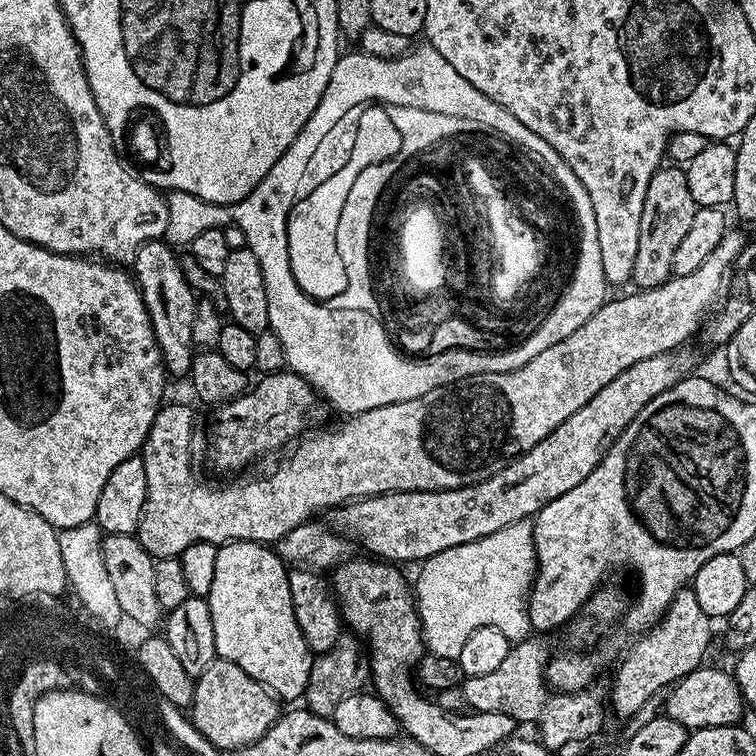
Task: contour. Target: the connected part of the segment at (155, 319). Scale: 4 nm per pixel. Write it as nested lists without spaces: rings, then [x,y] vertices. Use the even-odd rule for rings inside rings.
[[[161,238],[146,242],[130,265],[134,279],[144,299],[152,329],[164,359],[164,370],[169,377],[187,377],[192,370],[192,358],[196,343],[194,342],[194,318],[198,295],[192,289],[180,260],[176,257],[177,249]]]

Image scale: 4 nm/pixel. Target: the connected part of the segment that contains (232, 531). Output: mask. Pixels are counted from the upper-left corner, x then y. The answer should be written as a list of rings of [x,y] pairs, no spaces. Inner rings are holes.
[[[725,231],[722,242],[714,246],[710,258],[706,258],[694,274],[673,275],[662,284],[645,287],[645,292],[632,292],[617,300],[609,299],[588,322],[582,322],[574,334],[547,347],[530,362],[509,372],[479,372],[473,376],[462,376],[458,382],[438,384],[434,390],[422,392],[418,398],[395,400],[390,406],[378,406],[374,410],[349,415],[345,419],[348,421],[337,428],[309,431],[295,445],[297,448],[265,476],[228,478],[224,485],[196,480],[196,472],[192,469],[192,435],[196,432],[196,416],[184,404],[165,403],[156,412],[142,449],[146,466],[146,506],[142,506],[142,518],[135,535],[154,558],[179,557],[186,546],[194,546],[194,542],[210,542],[219,546],[230,540],[253,540],[255,544],[272,546],[290,534],[294,526],[307,524],[319,517],[316,516],[319,512],[327,513],[353,500],[365,500],[368,496],[387,492],[454,490],[498,474],[498,470],[526,450],[538,446],[542,438],[562,426],[574,410],[586,406],[586,402],[590,402],[590,398],[594,398],[606,382],[618,378],[622,370],[634,366],[634,362],[642,362],[642,358],[654,358],[654,354],[687,345],[688,339],[699,328],[701,331],[710,313],[721,303],[738,254],[746,243],[746,236],[732,231]]]

